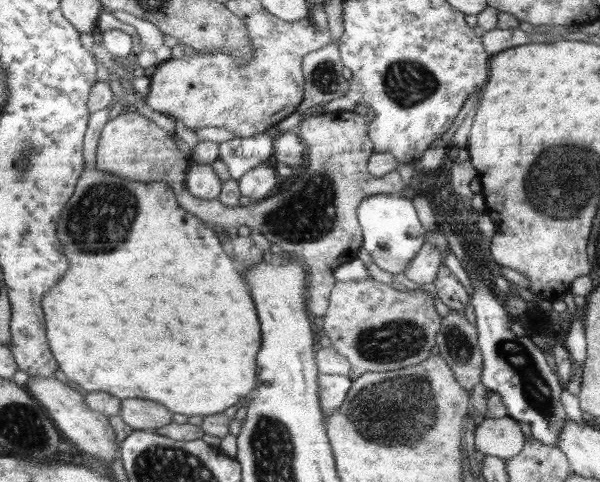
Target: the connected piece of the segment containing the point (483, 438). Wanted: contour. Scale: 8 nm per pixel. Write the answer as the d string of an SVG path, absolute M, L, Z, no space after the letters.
M508 415L499 419L479 420L475 429L475 447L485 456L496 456L504 460L520 455L527 437L518 421Z

